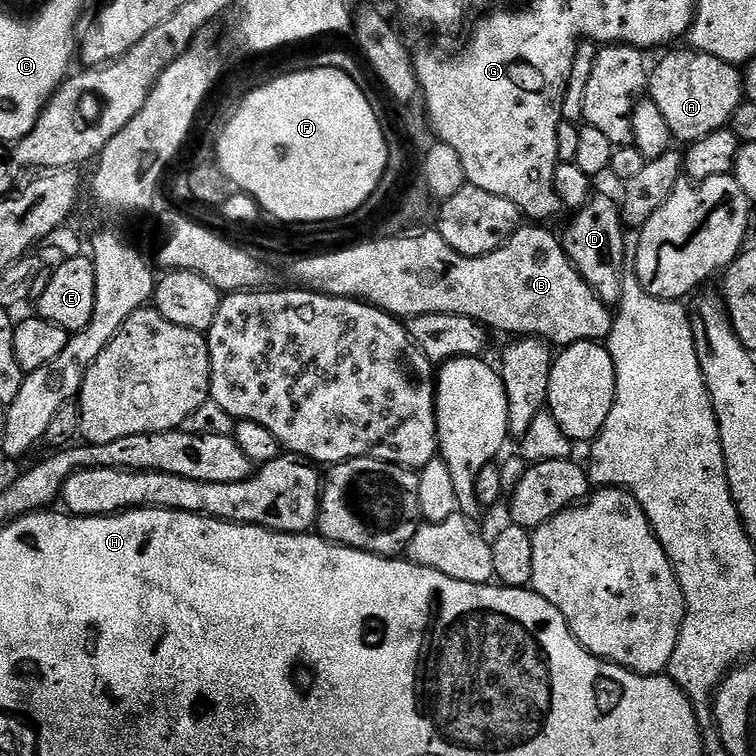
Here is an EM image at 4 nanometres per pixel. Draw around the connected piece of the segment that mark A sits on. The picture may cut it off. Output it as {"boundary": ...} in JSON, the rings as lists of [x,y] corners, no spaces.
{"boundary":[[[687,50],[672,52],[655,61],[650,72],[648,92],[650,98],[662,110],[666,126],[670,126],[677,141],[695,142],[710,134],[727,129],[734,110],[745,99],[742,72],[735,64],[714,58],[705,52]]]}

